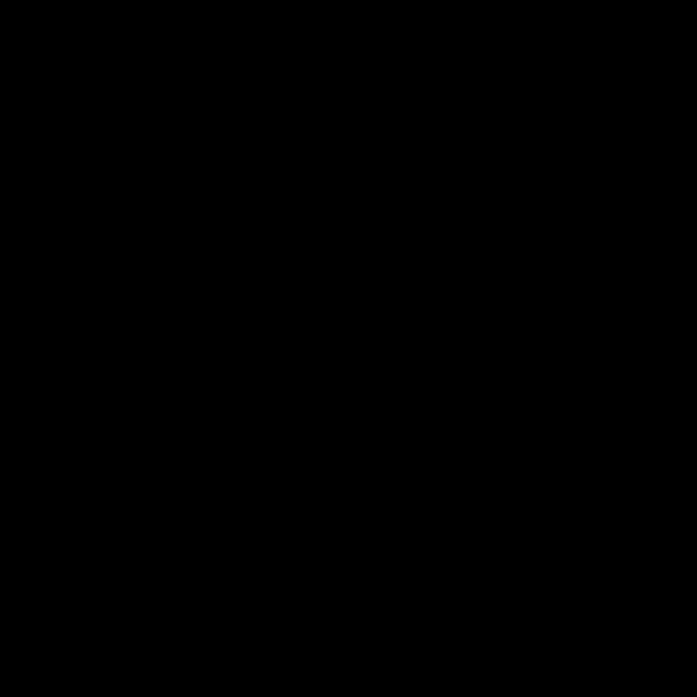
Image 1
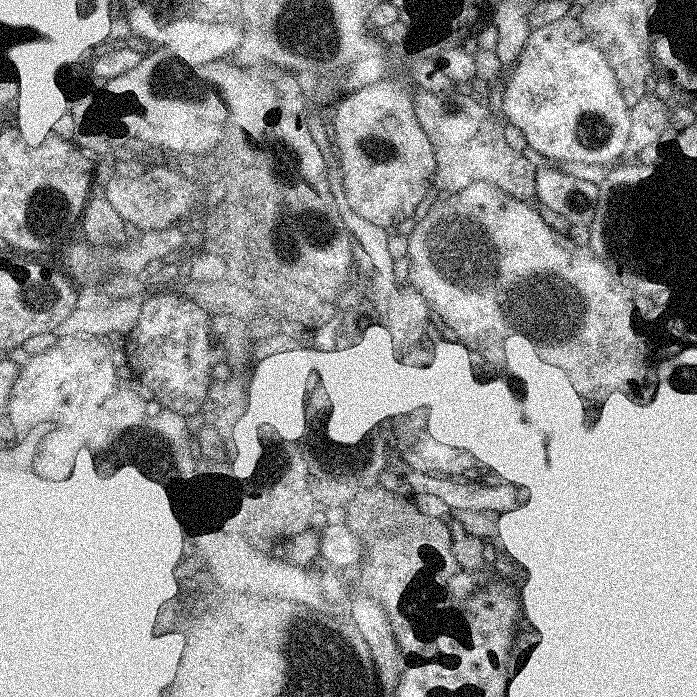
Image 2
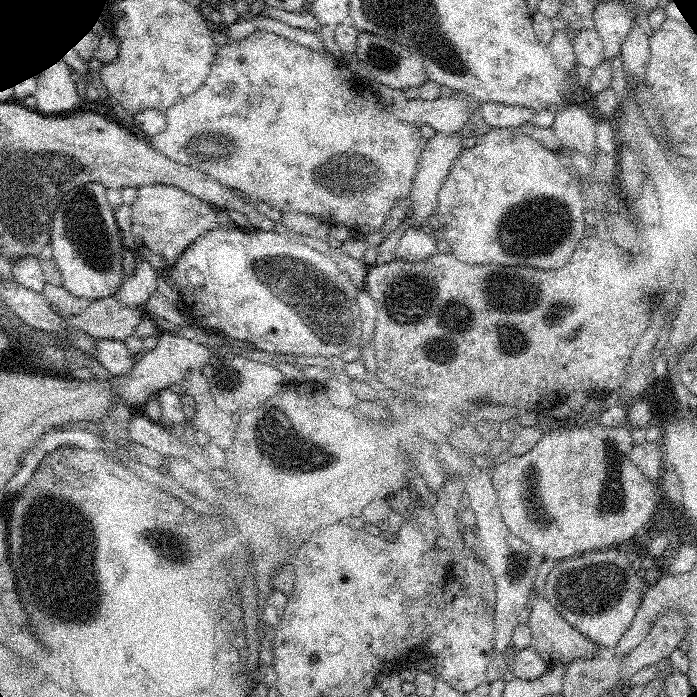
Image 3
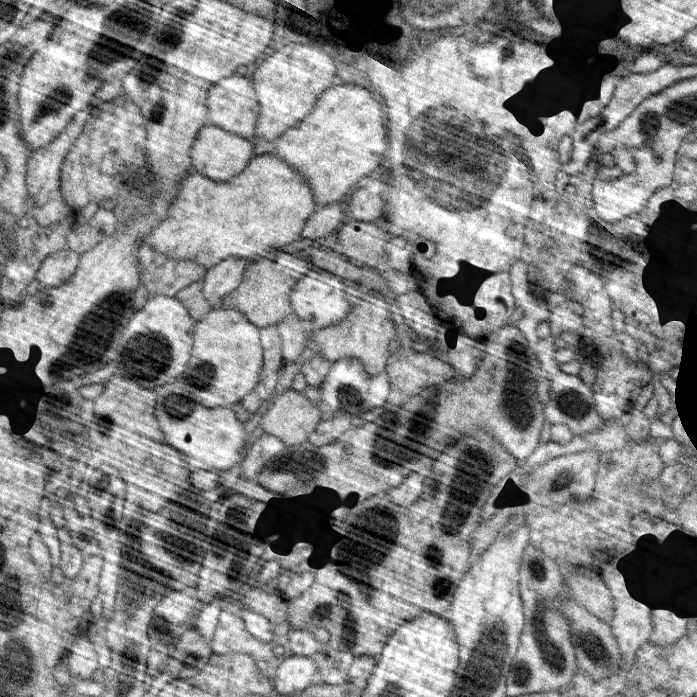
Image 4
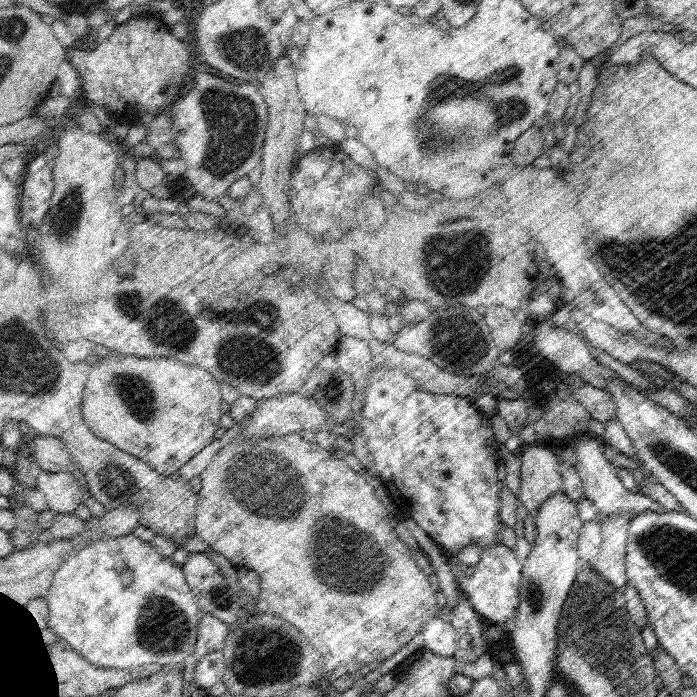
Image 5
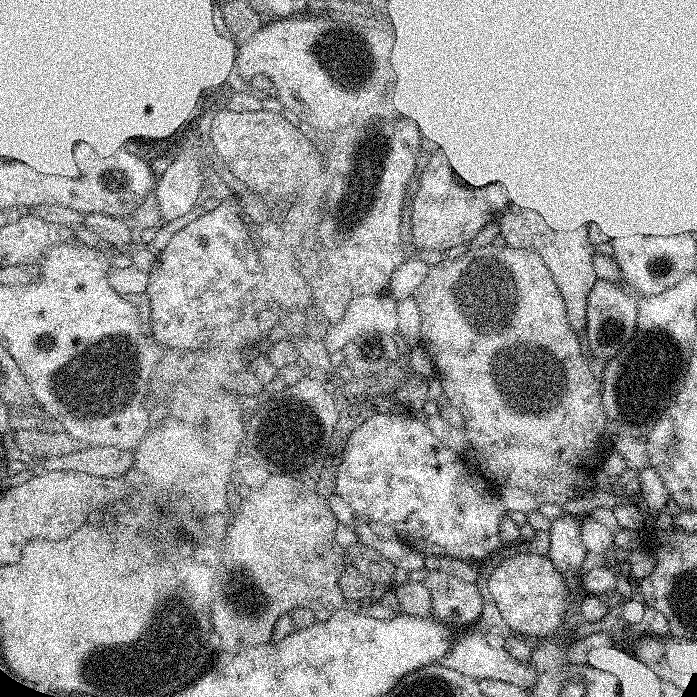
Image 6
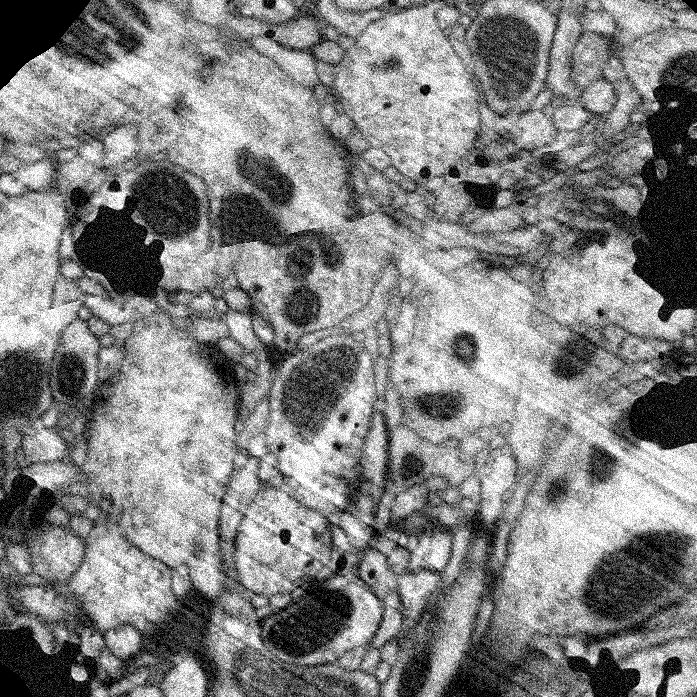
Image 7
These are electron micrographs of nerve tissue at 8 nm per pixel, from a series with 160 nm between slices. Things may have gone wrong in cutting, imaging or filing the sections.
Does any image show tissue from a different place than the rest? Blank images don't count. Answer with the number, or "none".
4

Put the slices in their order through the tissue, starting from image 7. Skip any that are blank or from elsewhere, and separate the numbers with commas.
7, 3, 5, 2, 6

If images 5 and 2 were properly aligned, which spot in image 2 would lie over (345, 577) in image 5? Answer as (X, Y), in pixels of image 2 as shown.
(582, 317)

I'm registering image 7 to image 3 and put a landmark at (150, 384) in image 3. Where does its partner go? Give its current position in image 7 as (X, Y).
(445, 529)

